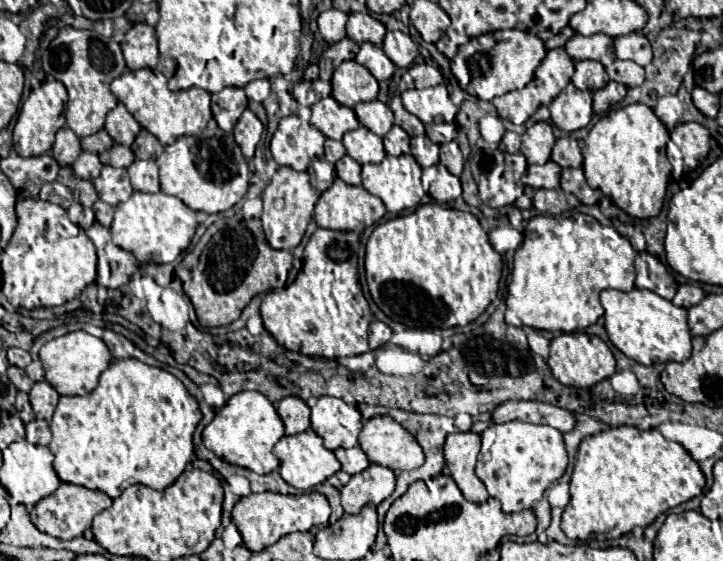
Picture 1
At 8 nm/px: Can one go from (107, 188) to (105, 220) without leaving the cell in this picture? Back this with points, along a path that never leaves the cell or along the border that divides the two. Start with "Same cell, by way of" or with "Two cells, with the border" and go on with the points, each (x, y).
Two cells, with the border (99, 199), (102, 199), (104, 202), (110, 204), (110, 206), (115, 207)

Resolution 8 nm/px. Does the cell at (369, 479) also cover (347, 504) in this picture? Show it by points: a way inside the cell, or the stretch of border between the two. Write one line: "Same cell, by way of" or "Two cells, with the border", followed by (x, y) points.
Same cell, by way of (363, 496)

